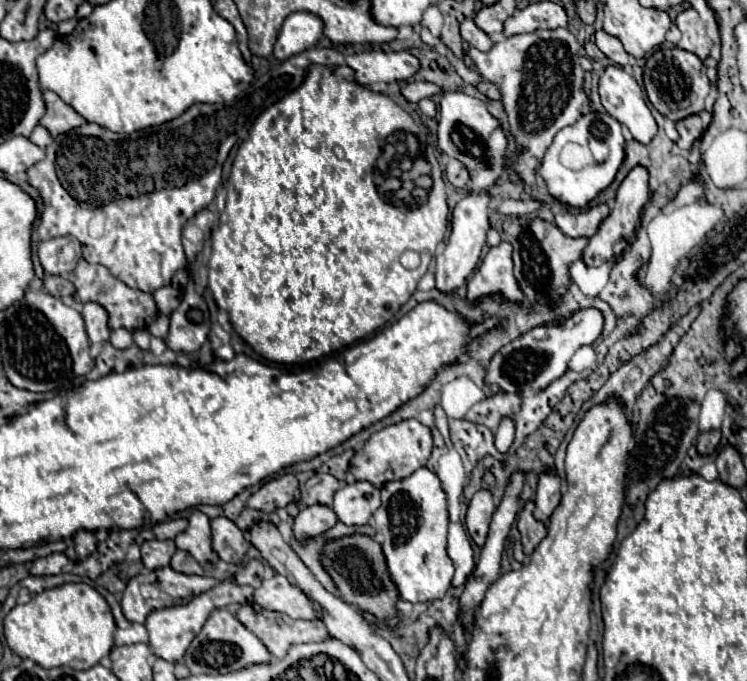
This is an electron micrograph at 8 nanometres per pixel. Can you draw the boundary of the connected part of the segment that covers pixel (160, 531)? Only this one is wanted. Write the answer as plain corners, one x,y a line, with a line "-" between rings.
171,519
165,523
157,523
151,531
155,531
157,539
175,539
177,533
181,533
187,527
187,519

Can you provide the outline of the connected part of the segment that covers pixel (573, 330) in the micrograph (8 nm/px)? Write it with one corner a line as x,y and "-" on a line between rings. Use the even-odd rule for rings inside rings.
595,307
579,309
559,325
533,327
531,331
523,333
521,337
501,347
493,355
487,371
487,383
497,385
499,391
509,391
509,393
521,393
527,387
543,389
567,371
567,363
573,357
573,353
581,345
591,345
601,335
601,329
603,329
603,315

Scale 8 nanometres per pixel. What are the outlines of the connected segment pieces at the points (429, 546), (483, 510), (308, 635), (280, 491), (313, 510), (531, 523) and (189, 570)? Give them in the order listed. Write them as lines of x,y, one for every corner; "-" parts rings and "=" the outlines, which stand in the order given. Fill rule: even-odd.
421,467
405,479
385,483
381,487
381,501
383,501
381,507
373,513
373,527
383,537
381,545
383,545
383,553
387,559
387,567
391,571
391,577
395,579
395,585
399,587
401,599
411,601
411,603
425,603
425,601
433,601
435,597
445,597
447,589
451,587
453,563
445,551
449,513
447,513
447,497
445,497
439,477
427,467
=
487,489
477,491
473,495
473,499
469,501
467,515
465,515
465,527
479,547
483,547
483,543
487,539
487,527
491,523
491,511
495,511
491,491
487,491
=
237,611
237,619
253,631
263,645
273,653
273,657
283,659
291,645
309,643
309,641
325,641
329,633
321,619
291,619
279,613
241,613
=
287,473
281,477
275,477
267,483
263,483
251,497
249,497
249,507
259,509
263,513
273,513
279,507
287,507
295,495
297,495
297,479
295,475
=
309,505
303,507
299,511
299,515
295,517
295,537
297,539
305,539
305,537
315,537
319,533
325,533
327,529
331,529
337,523
337,515
331,507
327,505
=
525,501
523,509
519,511
519,517
517,517
517,527
521,533
521,543
523,543
525,553
531,553
537,547
537,543
543,539
543,535
547,535
545,523
541,523
533,517
533,509
535,509
535,503
=
179,551
173,555
171,559
171,567
179,573
187,573
187,575
203,575
201,565
187,553
187,551

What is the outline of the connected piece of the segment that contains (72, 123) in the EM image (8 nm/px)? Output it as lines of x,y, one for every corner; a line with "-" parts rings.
43,91
43,97
47,103
47,113
41,119
41,125
47,127
53,137
67,133
85,123
85,119
71,105
67,105
57,93

